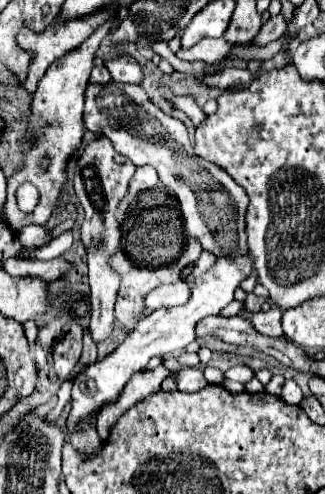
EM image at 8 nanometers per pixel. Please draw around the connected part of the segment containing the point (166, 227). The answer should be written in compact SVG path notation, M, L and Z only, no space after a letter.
M165 187L149 189L137 195L121 223L121 231L121 249L131 259L131 263L139 267L167 267L175 259L179 259L187 245L181 211L177 207L177 201L173 199L173 195L169 195L169 191L165 191Z

